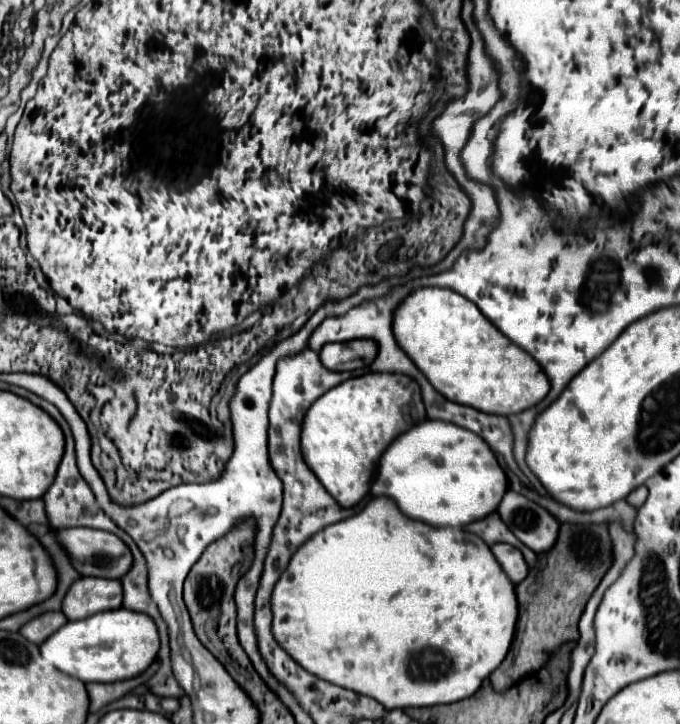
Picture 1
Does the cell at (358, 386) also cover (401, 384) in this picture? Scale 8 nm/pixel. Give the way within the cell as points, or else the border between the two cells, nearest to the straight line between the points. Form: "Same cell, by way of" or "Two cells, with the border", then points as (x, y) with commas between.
Same cell, by way of (374, 387)

